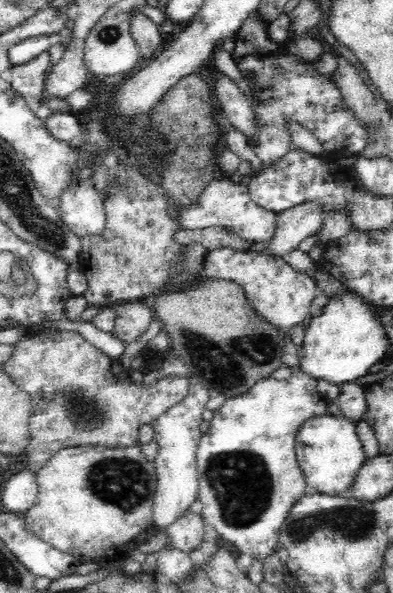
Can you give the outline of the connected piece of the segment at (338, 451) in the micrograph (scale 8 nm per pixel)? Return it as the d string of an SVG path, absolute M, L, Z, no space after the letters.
M323 414L307 419L299 426L295 434L296 457L306 479L306 494L325 494L328 496L342 496L349 492L349 487L356 478L357 470L368 459L364 453L364 446L356 430L356 423L345 415Z

